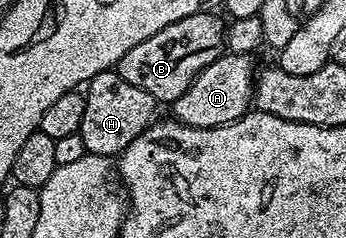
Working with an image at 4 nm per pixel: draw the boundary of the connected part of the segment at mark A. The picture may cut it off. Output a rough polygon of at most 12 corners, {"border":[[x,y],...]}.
{"border":[[220,53],[173,103],[174,120],[212,129],[253,105],[257,65]]}

